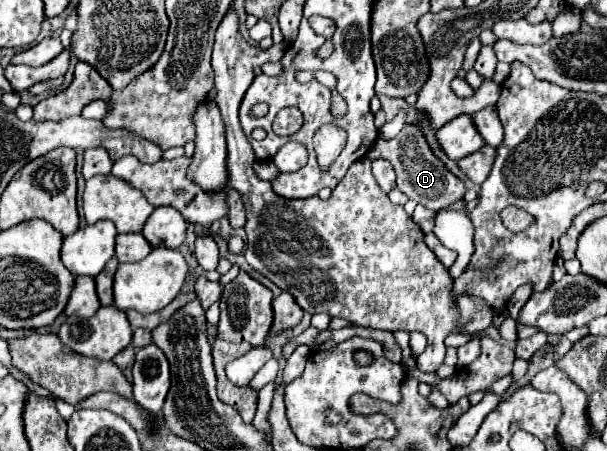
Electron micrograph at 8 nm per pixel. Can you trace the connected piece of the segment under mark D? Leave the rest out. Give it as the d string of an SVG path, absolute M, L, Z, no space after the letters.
M406 124L400 130L400 134L396 138L392 138L392 140L384 140L380 136L378 140L374 140L374 144L372 144L372 148L368 150L366 156L368 158L384 158L384 160L388 160L394 166L396 176L398 176L396 188L400 192L404 192L408 198L416 200L418 204L422 204L422 206L426 206L426 208L430 208L434 212L438 212L444 206L450 206L452 202L464 198L464 192L466 192L464 182L458 176L454 176L436 158L436 154L432 152L432 148L426 142L424 132L416 124Z

